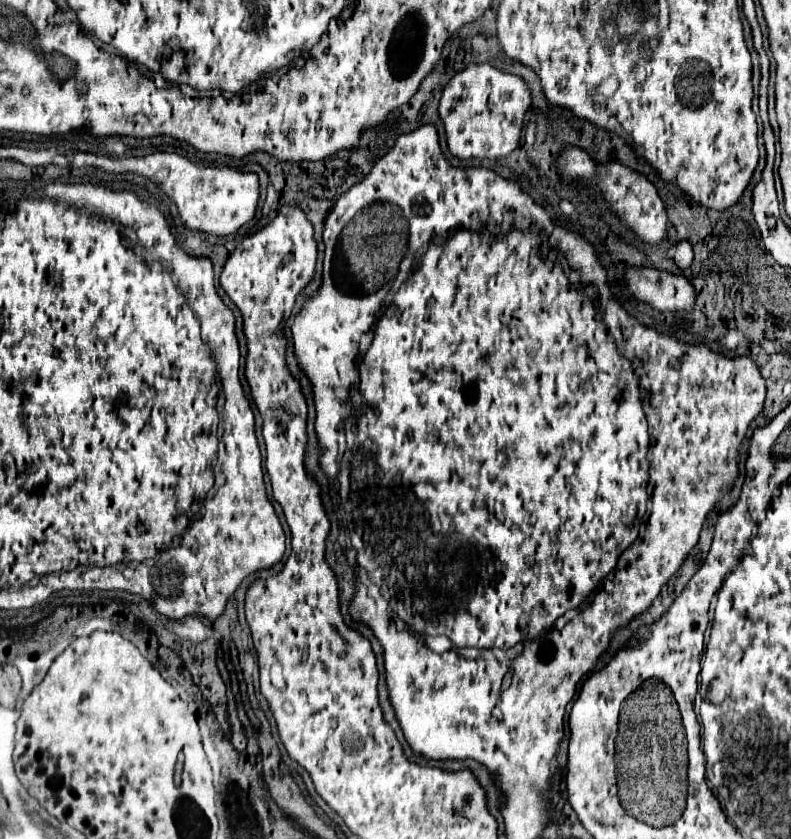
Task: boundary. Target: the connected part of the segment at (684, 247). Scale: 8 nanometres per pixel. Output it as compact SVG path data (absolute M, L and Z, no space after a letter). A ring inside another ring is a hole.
M681 240L681 242L675 244L675 248L673 248L673 260L675 260L677 266L691 264L691 260L693 260L693 248L691 248L691 244L687 240Z

